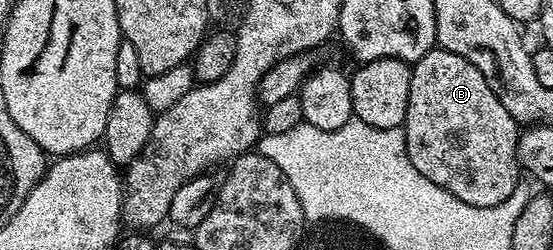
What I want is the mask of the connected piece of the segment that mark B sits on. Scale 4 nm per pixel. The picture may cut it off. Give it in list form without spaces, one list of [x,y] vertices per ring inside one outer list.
[[[441,47],[429,49],[419,61],[413,62],[410,70],[408,111],[406,112],[406,150],[412,167],[420,171],[432,183],[447,189],[456,199],[476,207],[492,207],[504,203],[508,195],[520,184],[518,160],[519,122],[508,115],[504,103],[488,87],[488,79],[468,59]]]

